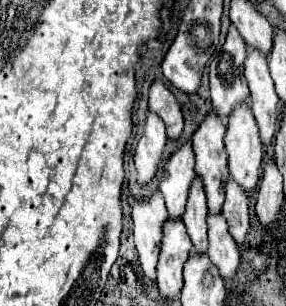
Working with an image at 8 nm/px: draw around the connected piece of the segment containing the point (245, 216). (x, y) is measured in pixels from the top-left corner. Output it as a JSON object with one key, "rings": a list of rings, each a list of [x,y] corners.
{"rings":[[[231,176],[225,182],[225,204],[221,212],[227,218],[231,236],[239,246],[243,246],[249,230],[249,196],[239,188],[239,184],[235,184],[235,180],[231,180]]]}

